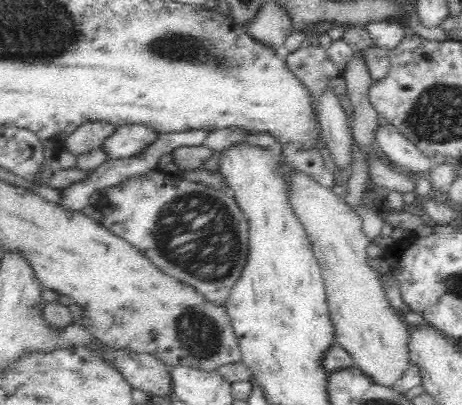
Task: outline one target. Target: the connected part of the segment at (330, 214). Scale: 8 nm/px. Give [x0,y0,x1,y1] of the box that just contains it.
[277,154,410,388]

